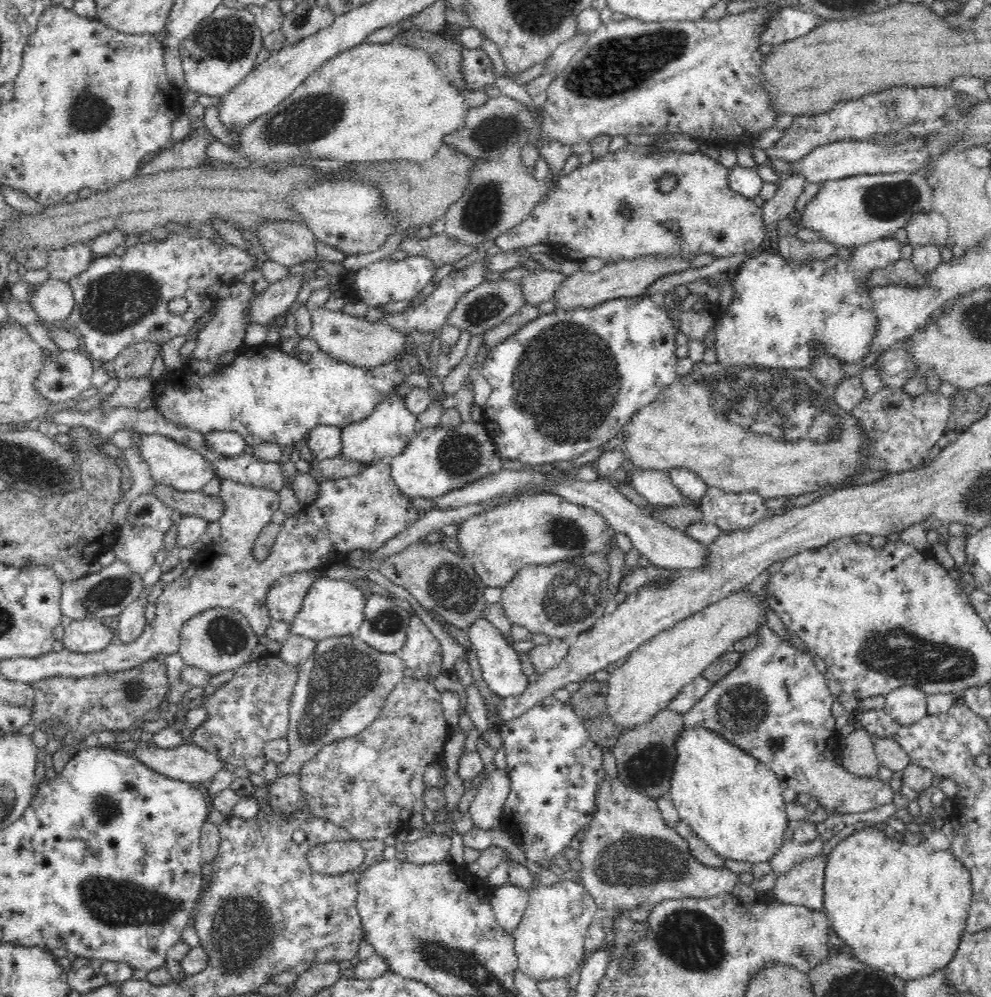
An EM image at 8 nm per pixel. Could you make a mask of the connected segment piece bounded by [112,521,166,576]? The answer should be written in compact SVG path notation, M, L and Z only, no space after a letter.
M127 521L120 527L112 552L118 560L124 560L135 572L143 576L156 562L156 556L165 546L162 530L133 530Z

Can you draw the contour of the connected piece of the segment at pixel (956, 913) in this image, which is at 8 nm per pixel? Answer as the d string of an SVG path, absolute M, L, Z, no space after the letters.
M872 827L864 828L860 832L856 832L851 836L842 839L828 854L828 864L826 864L826 878L824 878L824 912L832 927L839 938L852 948L852 954L858 957L864 964L878 968L888 974L896 975L903 981L917 979L932 974L934 971L945 968L947 964L954 958L954 954L958 950L958 945L962 940L962 935L965 933L969 910L972 906L972 876L966 865L952 853L950 850L938 849L930 843L917 842L907 843L899 841L894 837L886 835L880 830Z

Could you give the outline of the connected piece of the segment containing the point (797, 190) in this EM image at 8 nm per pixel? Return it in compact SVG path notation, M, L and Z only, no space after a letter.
M804 173L792 174L781 180L778 192L762 206L765 211L764 223L766 223L768 230L774 228L776 223L785 219L790 212L795 210L794 206L796 206L800 194L804 192L807 183Z

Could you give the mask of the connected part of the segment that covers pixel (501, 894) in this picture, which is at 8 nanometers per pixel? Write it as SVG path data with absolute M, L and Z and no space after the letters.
M510 882L491 890L491 905L497 923L508 935L518 930L524 918L529 891Z

